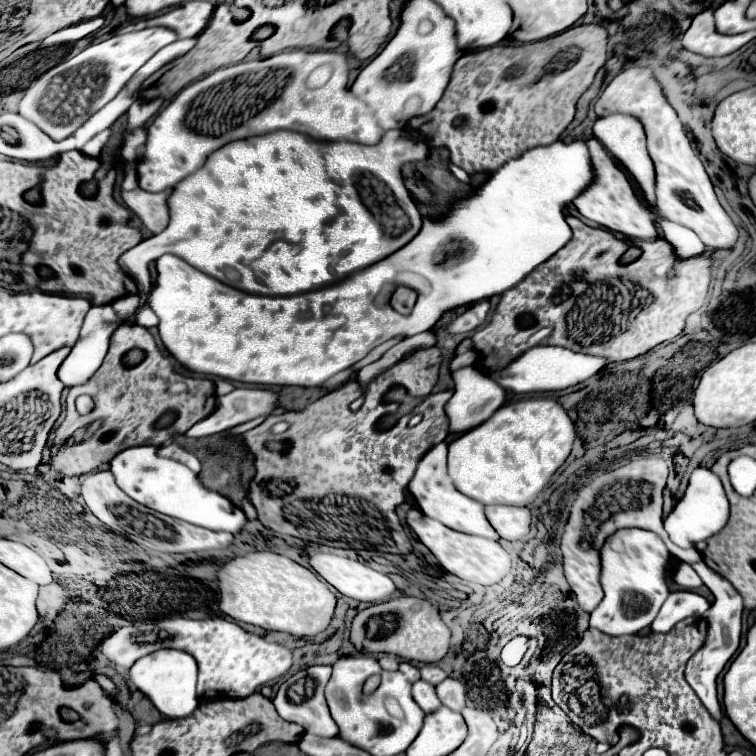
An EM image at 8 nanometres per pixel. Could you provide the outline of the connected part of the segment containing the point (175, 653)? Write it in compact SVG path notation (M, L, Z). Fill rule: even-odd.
M157 650L155 654L139 658L131 670L129 680L155 704L155 708L167 718L191 716L199 706L197 694L197 662L191 654L179 650Z

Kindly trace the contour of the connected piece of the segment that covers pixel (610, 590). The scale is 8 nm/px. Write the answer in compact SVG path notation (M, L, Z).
M623 528L609 536L601 548L601 586L605 590L605 598L599 608L591 612L591 628L611 636L639 634L641 630L647 630L669 596L665 582L669 556L665 542L655 532Z

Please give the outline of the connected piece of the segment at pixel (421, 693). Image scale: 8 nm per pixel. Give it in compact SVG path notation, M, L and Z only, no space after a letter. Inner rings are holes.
M417 680L413 684L413 700L421 706L423 712L435 712L441 706L441 700L435 694L435 686L431 686L425 680Z

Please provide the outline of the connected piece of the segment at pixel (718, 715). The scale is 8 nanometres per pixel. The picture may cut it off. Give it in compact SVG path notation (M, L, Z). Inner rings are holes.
M697 562L693 564L693 568L697 570L697 574L701 576L703 584L713 592L715 602L711 604L711 608L707 610L707 624L709 624L709 632L707 632L707 640L705 644L691 656L691 660L687 662L687 670L685 670L685 678L689 682L689 686L697 692L697 696L701 698L701 702L705 704L705 708L709 710L709 714L721 722L723 720L723 710L719 706L717 700L717 690L715 690L715 682L717 676L721 674L721 670L725 668L725 664L731 660L731 656L737 652L739 648L739 640L741 640L741 614L743 614L743 600L739 596L739 592L715 570L711 570L705 562Z

